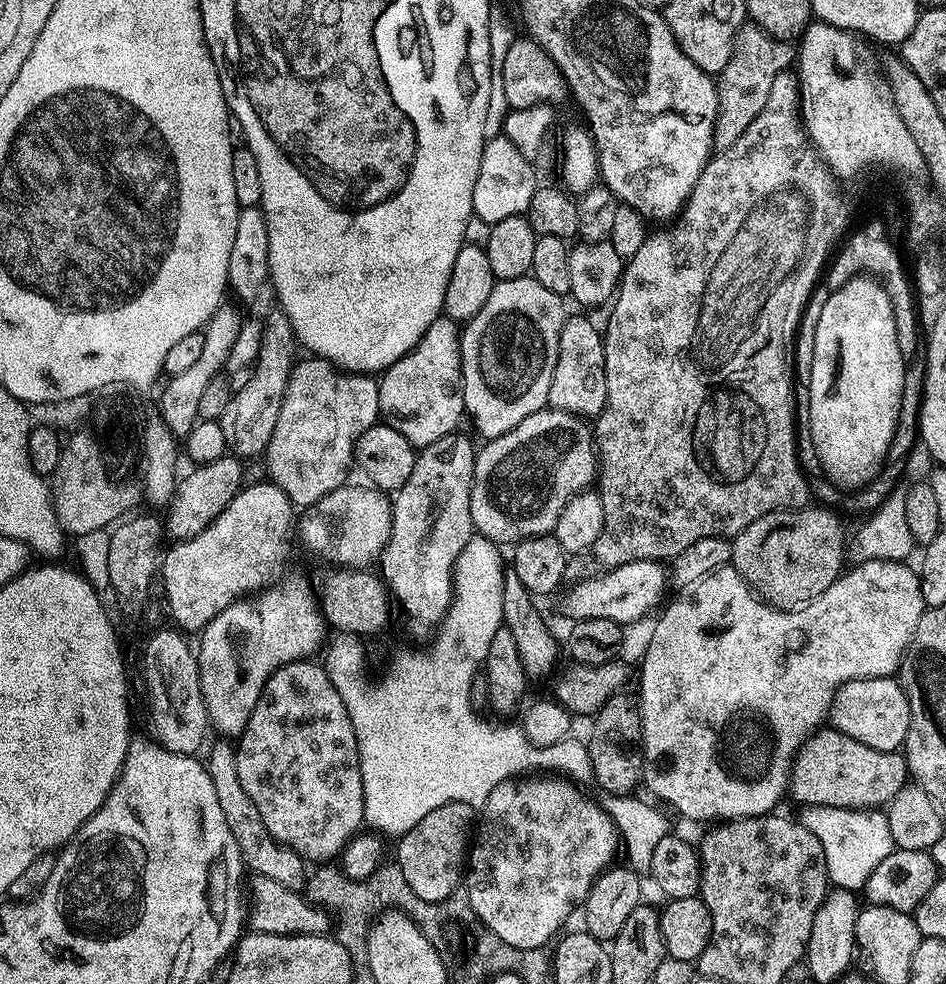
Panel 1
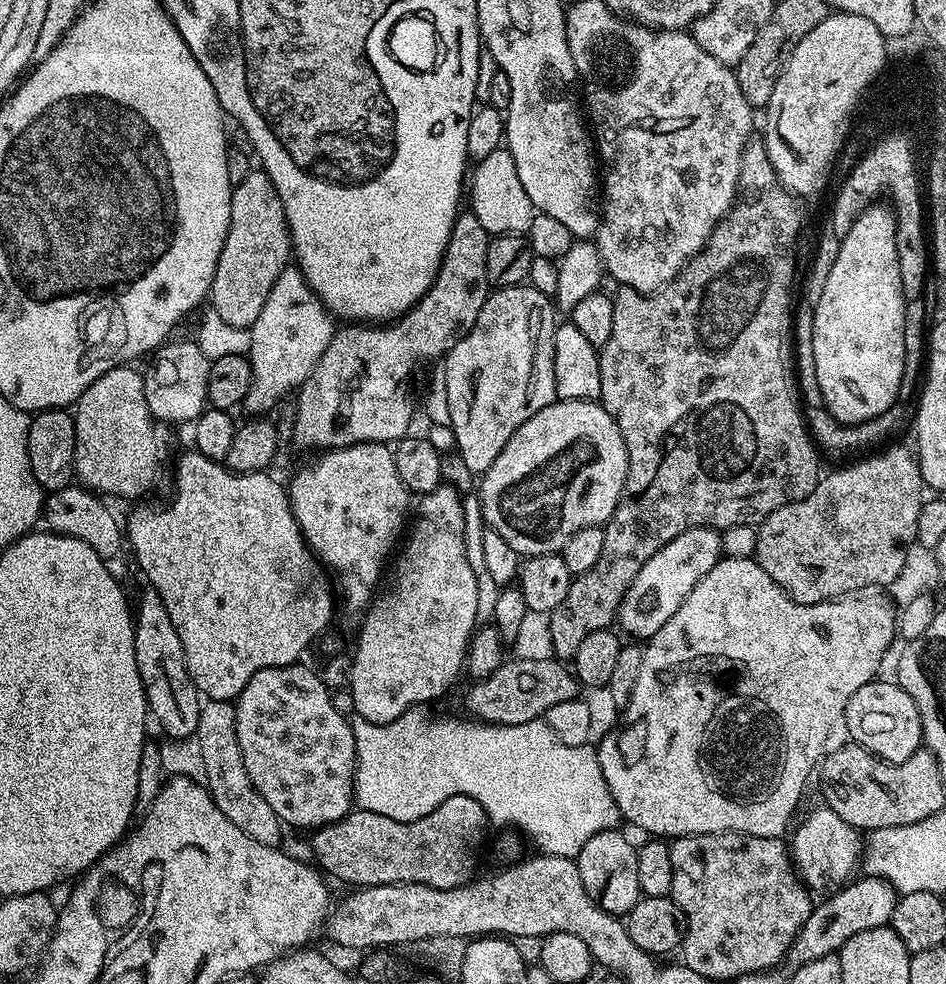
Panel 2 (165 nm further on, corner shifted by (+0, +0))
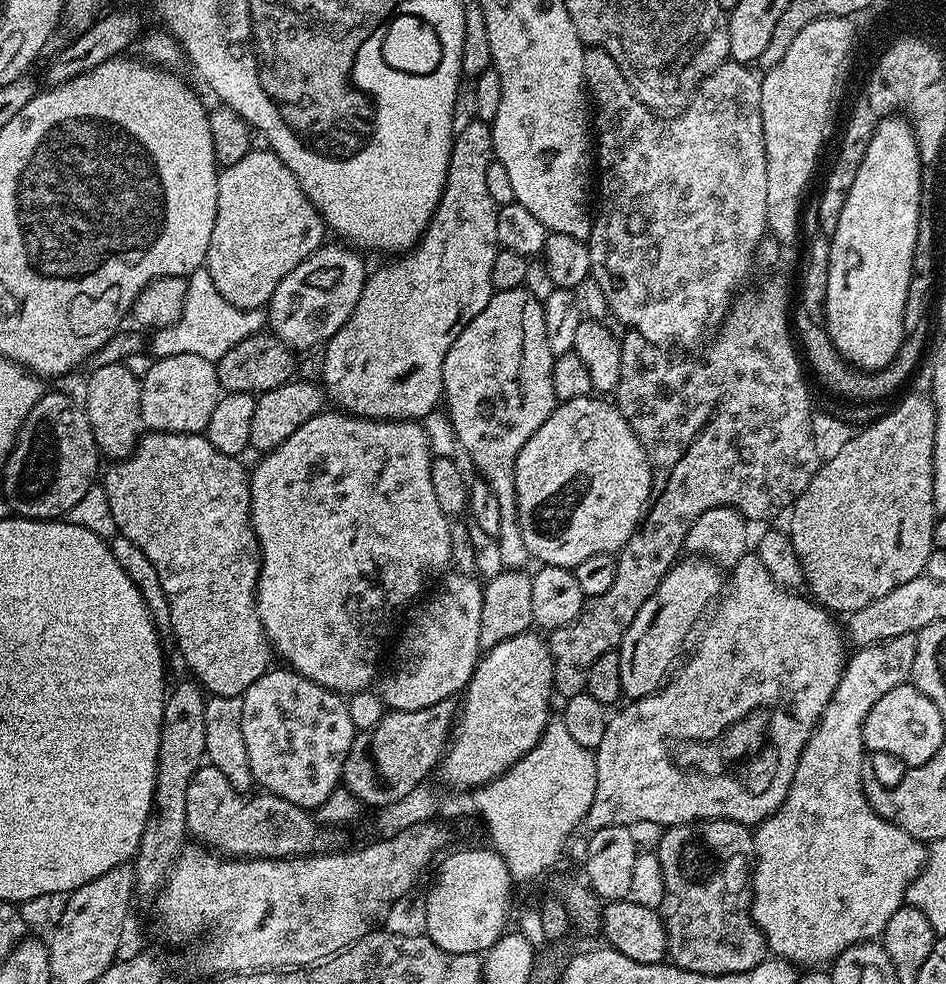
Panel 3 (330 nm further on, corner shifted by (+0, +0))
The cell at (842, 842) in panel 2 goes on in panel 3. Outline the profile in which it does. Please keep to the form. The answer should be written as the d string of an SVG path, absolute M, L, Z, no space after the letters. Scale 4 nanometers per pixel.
M916 633L902 634L893 640L885 640L882 644L870 644L866 648L853 651L853 653L853 656L851 653L847 657L844 673L840 676L838 686L834 690L826 710L820 715L820 721L816 723L816 728L808 733L808 741L804 744L800 761L794 770L794 778L790 782L790 790L786 794L782 806L778 806L778 810L774 814L770 814L765 820L761 820L754 828L754 867L750 872L752 921L759 926L760 933L764 935L767 951L773 957L789 960L790 963L797 966L803 966L803 964L808 964L804 966L824 966L835 960L838 954L842 954L842 950L846 950L850 946L875 941L883 933L886 922L890 922L890 918L894 918L894 914L899 908L905 907L904 895L906 890L910 886L910 882L914 882L914 878L919 876L926 859L925 845L910 834L906 834L906 830L894 826L888 820L883 820L872 809L864 793L864 773L866 771L866 765L864 765L864 756L866 757L864 723L866 722L866 714L870 714L870 706L874 706L874 702L878 702L878 698L882 698L882 694L887 694L893 684L905 683L906 678L911 677L914 654L917 653Z

